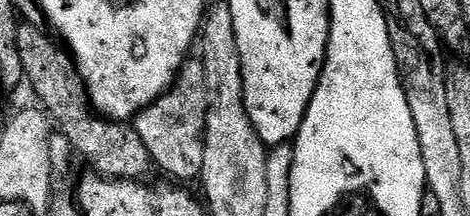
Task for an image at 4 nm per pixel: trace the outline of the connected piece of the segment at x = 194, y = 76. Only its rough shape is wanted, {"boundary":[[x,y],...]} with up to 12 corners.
{"boundary":[[193,57],[135,117],[158,172],[200,176],[209,91]]}

